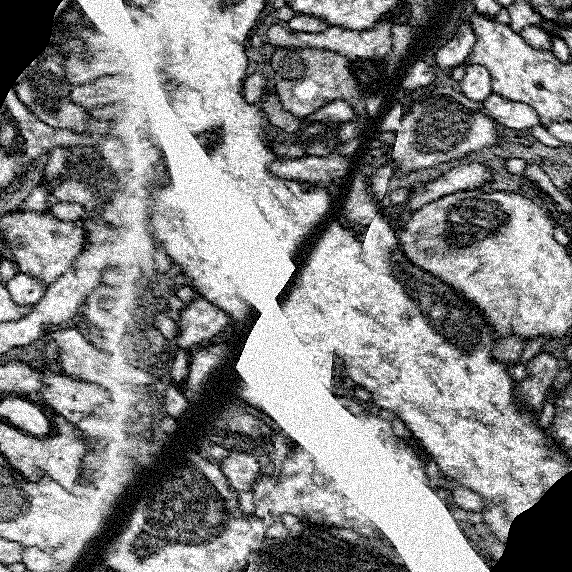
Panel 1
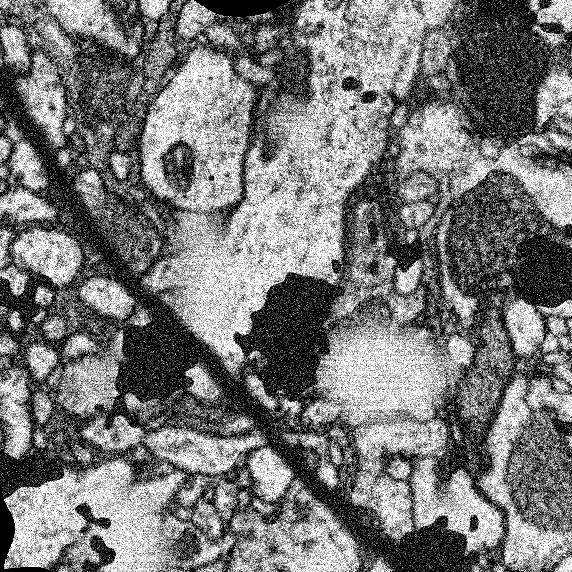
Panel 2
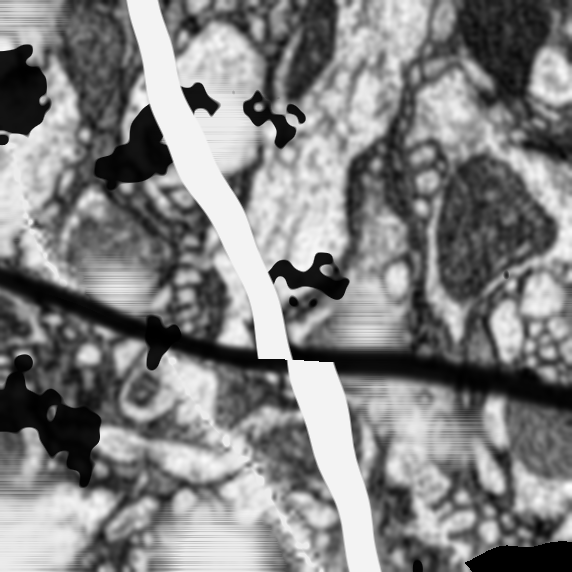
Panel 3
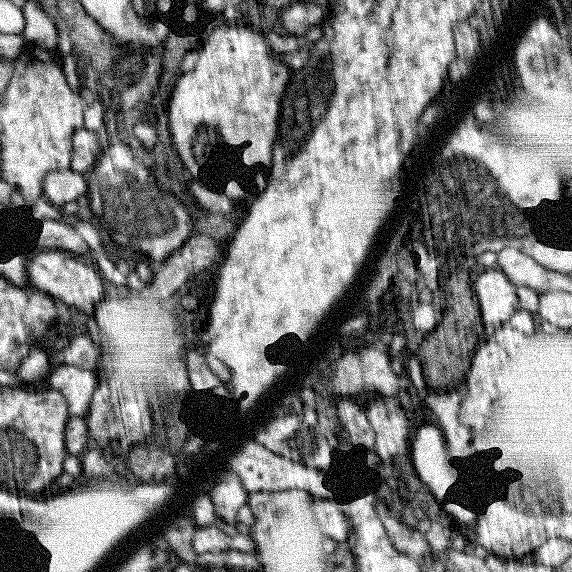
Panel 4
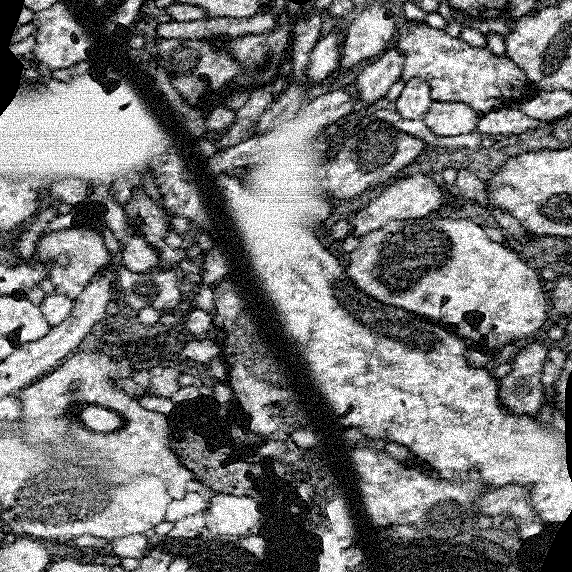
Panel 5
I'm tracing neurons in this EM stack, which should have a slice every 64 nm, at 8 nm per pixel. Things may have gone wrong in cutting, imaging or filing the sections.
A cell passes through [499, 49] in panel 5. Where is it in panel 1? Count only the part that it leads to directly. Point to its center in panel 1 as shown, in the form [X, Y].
[558, 48]

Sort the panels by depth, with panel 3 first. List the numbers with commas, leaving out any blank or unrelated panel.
3, 2, 4, 1, 5

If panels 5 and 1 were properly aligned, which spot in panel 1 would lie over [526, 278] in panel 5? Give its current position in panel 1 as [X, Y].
[571, 286]

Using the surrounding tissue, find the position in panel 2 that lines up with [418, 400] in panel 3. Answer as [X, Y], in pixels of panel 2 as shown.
[402, 472]

